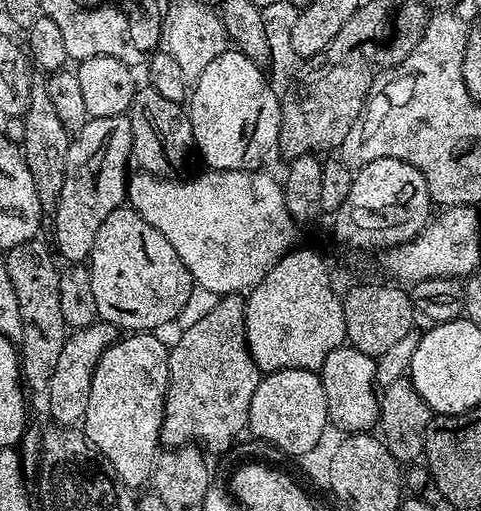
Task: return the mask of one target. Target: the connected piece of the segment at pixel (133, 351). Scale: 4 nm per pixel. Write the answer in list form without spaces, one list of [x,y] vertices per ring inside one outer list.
[[[132,333],[117,338],[104,350],[92,374],[90,401],[82,416],[84,434],[114,465],[117,480],[128,489],[137,489],[147,479],[149,482],[158,458],[156,447],[161,446],[169,348],[156,337],[152,333]]]

